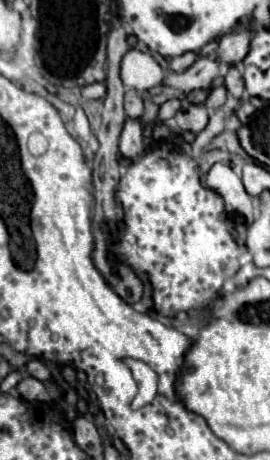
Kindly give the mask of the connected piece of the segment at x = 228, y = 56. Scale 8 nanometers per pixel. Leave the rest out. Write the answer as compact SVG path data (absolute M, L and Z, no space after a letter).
M242 20L232 34L222 36L218 40L218 60L224 62L226 66L242 64L242 60L250 48L250 38L252 38L250 30L252 28L250 28L248 20Z

